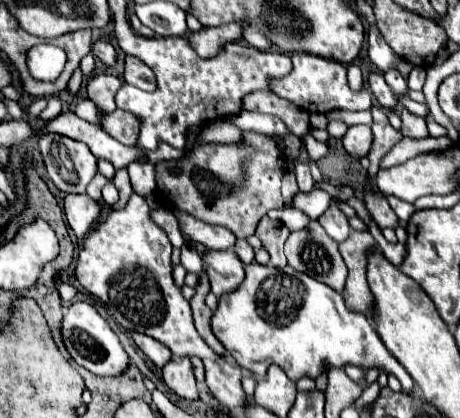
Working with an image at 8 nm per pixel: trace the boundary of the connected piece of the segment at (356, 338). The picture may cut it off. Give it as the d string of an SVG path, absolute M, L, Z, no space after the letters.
M250 262L244 270L244 282L234 292L222 294L212 314L214 336L234 356L238 366L262 378L270 364L278 364L292 380L300 380L304 374L316 378L324 362L332 368L342 368L344 364L378 366L394 374L406 394L414 392L410 374L386 350L368 318L346 310L342 294L290 266L274 268Z

